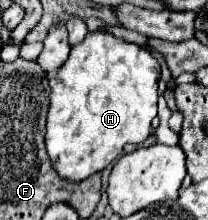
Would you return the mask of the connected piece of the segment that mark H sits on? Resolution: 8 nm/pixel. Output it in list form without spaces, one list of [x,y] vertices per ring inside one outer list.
[[[54,23],[44,39],[44,51],[38,63],[48,73],[62,65],[56,75],[50,77],[52,91],[46,123],[48,157],[60,177],[82,181],[112,163],[126,143],[142,143],[148,139],[152,119],[158,113],[156,89],[160,63],[146,49],[114,37],[108,31],[94,31],[70,51],[66,25]]]

